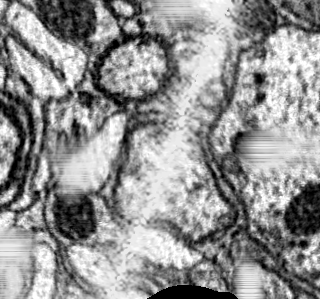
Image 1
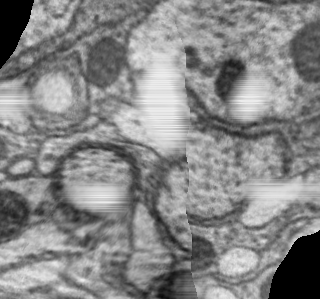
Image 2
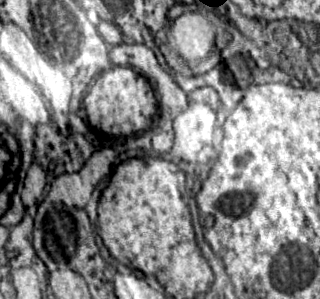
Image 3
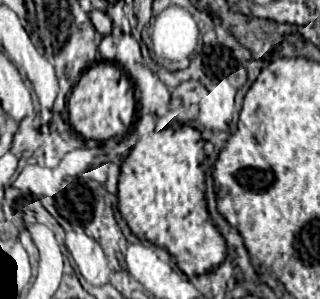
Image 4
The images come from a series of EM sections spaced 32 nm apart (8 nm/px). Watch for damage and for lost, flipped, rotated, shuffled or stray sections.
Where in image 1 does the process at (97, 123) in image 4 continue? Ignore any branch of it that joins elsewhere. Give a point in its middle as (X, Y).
(133, 69)

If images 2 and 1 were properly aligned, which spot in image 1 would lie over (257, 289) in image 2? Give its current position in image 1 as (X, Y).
(75, 298)

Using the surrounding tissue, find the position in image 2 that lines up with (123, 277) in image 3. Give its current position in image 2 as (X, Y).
(240, 215)

